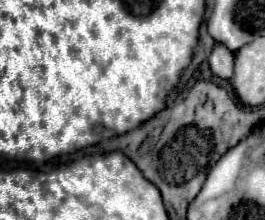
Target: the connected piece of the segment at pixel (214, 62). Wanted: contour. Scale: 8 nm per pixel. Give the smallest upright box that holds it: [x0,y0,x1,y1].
[208,44,234,78]

